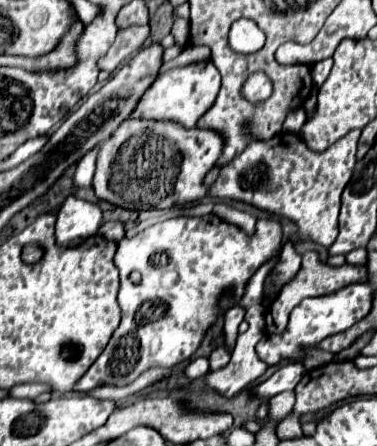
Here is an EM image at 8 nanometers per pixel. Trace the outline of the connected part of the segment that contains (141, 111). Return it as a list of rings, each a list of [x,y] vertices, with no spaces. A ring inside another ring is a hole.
[[[211,61],[179,67],[179,69],[163,73],[163,77],[155,79],[155,83],[139,99],[135,111],[129,115],[129,119],[175,121],[175,123],[181,123],[183,127],[191,129],[199,121],[199,117],[215,103],[219,89],[221,89],[221,75]]]

